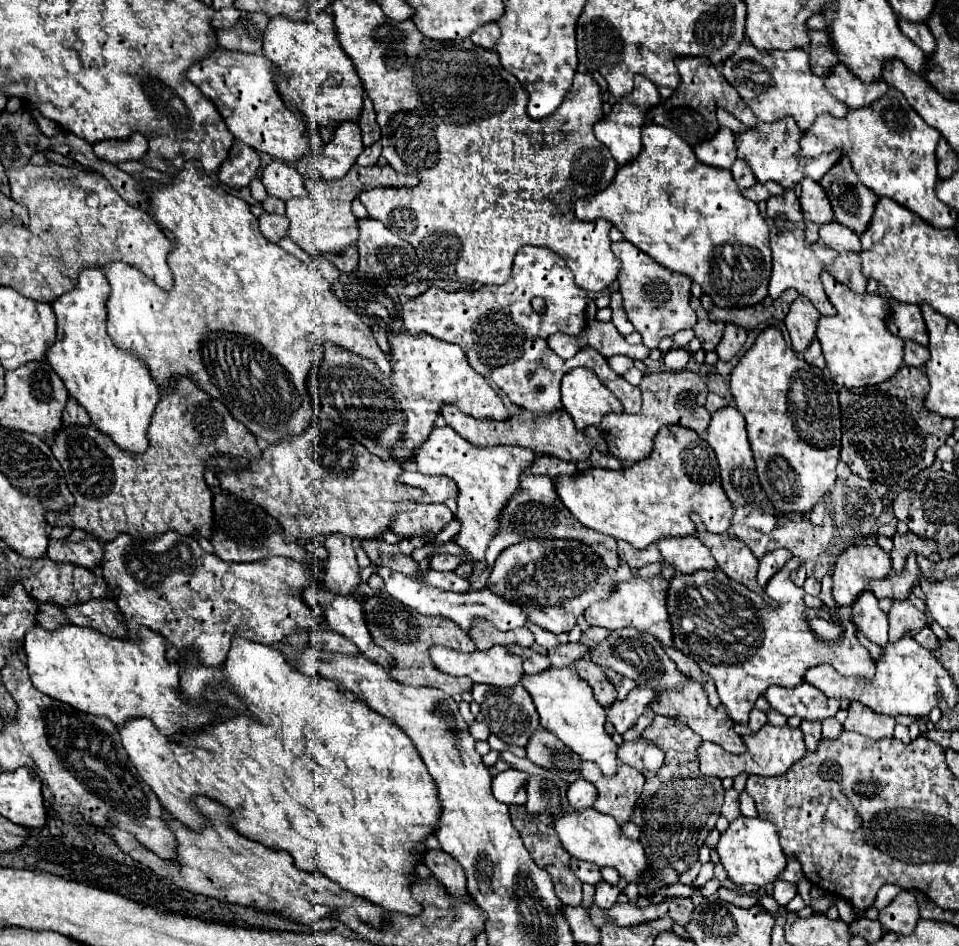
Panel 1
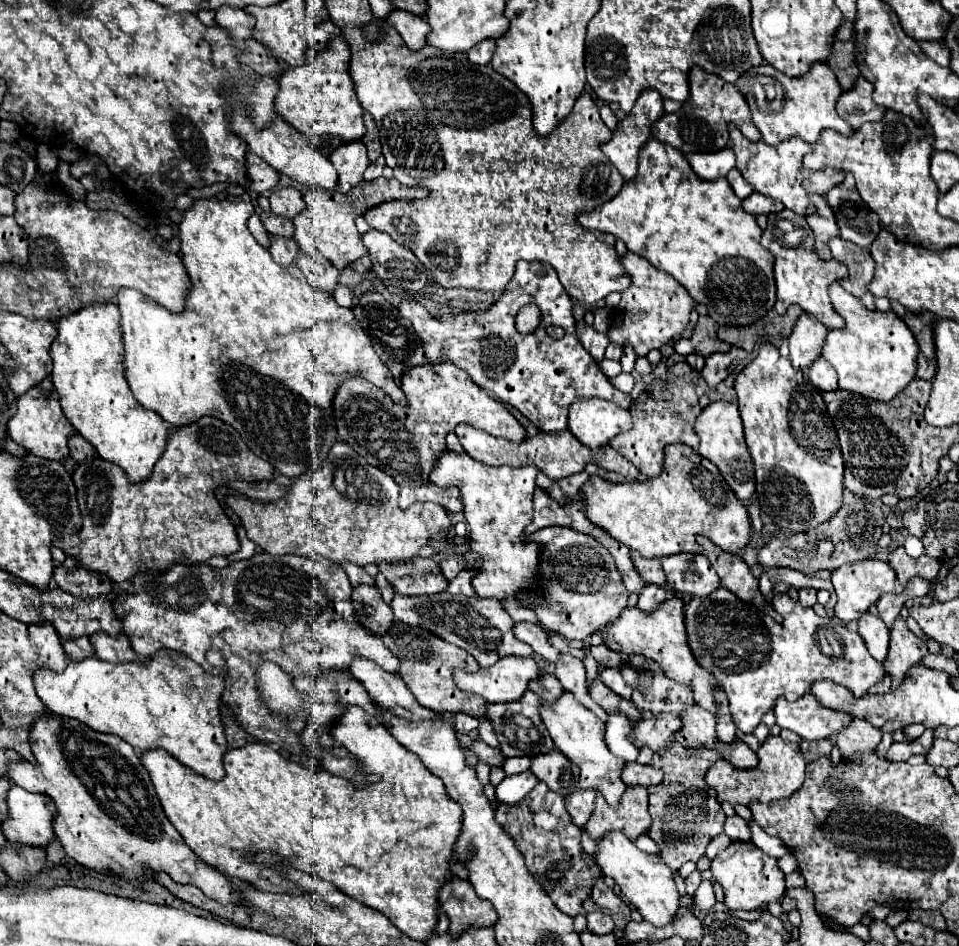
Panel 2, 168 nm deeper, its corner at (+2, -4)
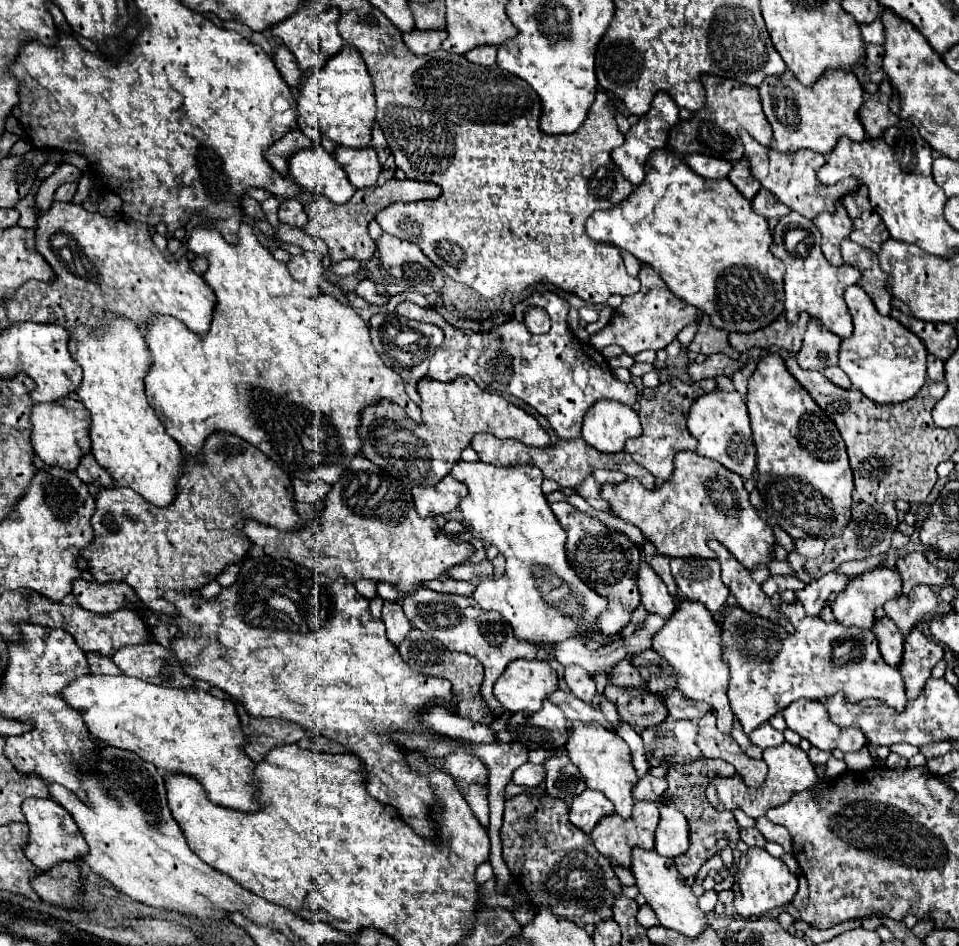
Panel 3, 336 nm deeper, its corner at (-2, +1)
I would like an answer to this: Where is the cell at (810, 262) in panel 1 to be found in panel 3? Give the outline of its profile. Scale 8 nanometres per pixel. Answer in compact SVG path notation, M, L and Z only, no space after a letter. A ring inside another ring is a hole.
M796 212L782 218L780 226L776 228L774 234L778 234L780 238L784 238L786 230L794 230L794 228L802 228L806 232L804 240L796 246L796 250L788 252L782 260L786 264L786 278L784 278L784 290L786 290L786 300L784 300L784 316L790 324L796 322L796 318L802 312L808 312L812 318L820 320L830 332L834 332L840 338L848 338L852 334L852 318L848 312L848 306L844 304L844 290L850 284L858 284L858 280L862 278L862 274L854 268L854 266L840 266L834 268L826 262L826 258L822 256L822 250L818 246L818 230L814 228L814 224L806 218L802 218L802 226L798 226L796 220Z

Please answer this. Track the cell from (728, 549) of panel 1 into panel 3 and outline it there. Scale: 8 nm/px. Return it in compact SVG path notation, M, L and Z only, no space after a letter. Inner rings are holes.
M710 540L708 546L716 552L722 566L722 582L728 586L730 594L736 598L736 604L748 614L756 614L768 618L770 622L778 622L778 612L774 610L770 598L762 592L762 588L752 580L750 572L716 540Z

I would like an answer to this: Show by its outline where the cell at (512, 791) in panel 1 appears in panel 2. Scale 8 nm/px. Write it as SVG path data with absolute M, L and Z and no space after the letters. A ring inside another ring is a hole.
M530 771L506 777L496 785L496 801L516 805L518 801L522 801L522 797L526 797L534 789L536 783L538 779Z

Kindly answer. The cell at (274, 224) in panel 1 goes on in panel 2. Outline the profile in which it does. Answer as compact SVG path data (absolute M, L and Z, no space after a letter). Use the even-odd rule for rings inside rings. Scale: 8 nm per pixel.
M272 235L270 237L270 255L280 265L290 265L290 263L294 263L294 259L298 255L298 245L292 237Z

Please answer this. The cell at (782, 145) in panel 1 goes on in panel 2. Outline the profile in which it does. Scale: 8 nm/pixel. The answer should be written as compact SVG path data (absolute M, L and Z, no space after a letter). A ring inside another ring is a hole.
M728 125L730 131L730 145L736 153L736 169L742 173L742 177L754 187L754 191L774 199L782 201L786 209L792 209L800 215L814 213L812 203L806 197L806 189L802 185L802 157L812 151L812 145L802 141L800 137L792 137L790 141L782 141L782 145L766 145L764 141L752 143L748 141L734 125Z

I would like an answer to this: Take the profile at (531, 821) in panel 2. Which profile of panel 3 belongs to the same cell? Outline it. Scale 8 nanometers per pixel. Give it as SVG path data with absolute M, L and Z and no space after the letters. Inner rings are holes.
M526 794L506 800L500 840L502 840L504 862L508 864L514 880L528 892L534 908L548 906L560 920L572 920L578 926L598 924L602 920L612 918L614 896L622 896L622 884L614 874L610 862L594 848L590 836L570 824L568 806L562 800L550 796L536 800Z

